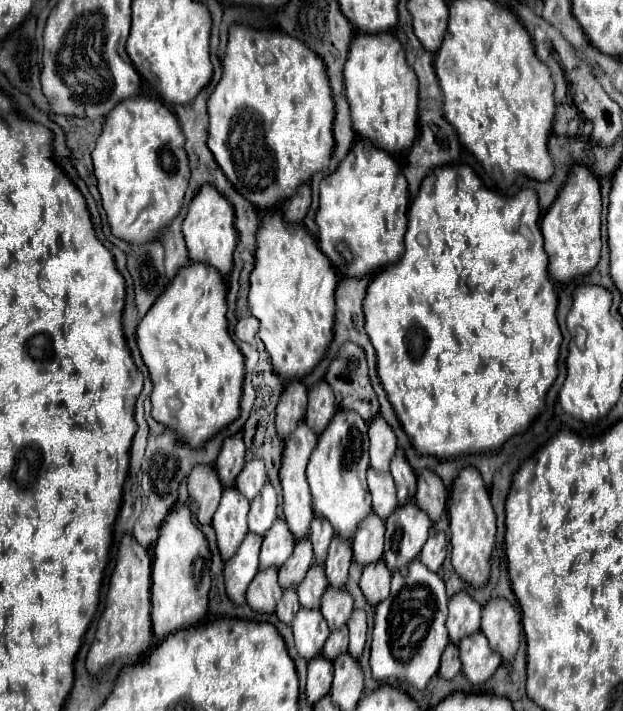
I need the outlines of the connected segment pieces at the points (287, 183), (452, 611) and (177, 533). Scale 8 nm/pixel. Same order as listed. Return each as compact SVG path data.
M244 24L230 26L222 78L208 100L208 112L208 148L234 188L262 210L288 200L298 186L310 182L314 172L330 164L334 152L334 100L326 66L320 56L284 32L258 32Z
M458 592L450 598L448 604L448 632L450 642L458 644L464 636L480 632L480 616L482 606L470 598L466 592Z
M176 506L162 524L162 532L154 544L152 562L152 624L154 636L162 642L176 630L198 624L208 612L210 590L210 550L204 534L196 528L192 512Z

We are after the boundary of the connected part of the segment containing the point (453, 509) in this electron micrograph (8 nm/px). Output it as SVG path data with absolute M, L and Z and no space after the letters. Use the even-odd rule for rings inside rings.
M474 466L464 468L454 486L450 490L448 500L448 516L450 516L450 542L452 542L452 566L456 574L472 584L472 586L486 586L490 580L490 566L492 566L492 550L496 546L496 512L492 508L488 490L482 482L480 472Z

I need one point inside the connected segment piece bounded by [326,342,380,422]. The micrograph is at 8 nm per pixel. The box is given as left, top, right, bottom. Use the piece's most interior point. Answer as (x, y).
(348, 374)

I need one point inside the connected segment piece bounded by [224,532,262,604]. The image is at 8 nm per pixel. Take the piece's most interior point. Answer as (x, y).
(240, 571)

